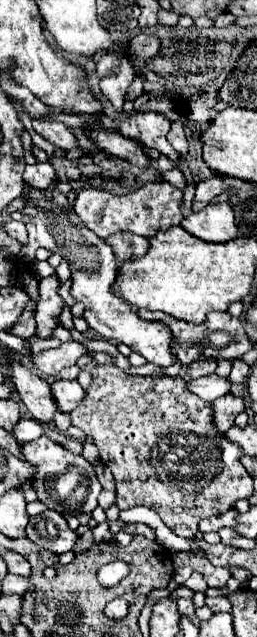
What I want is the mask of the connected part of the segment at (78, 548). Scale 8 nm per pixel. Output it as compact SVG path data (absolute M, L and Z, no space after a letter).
M88 530L83 535L79 536L76 541L73 552L78 555L86 550L88 550L94 544L94 538L91 530Z

